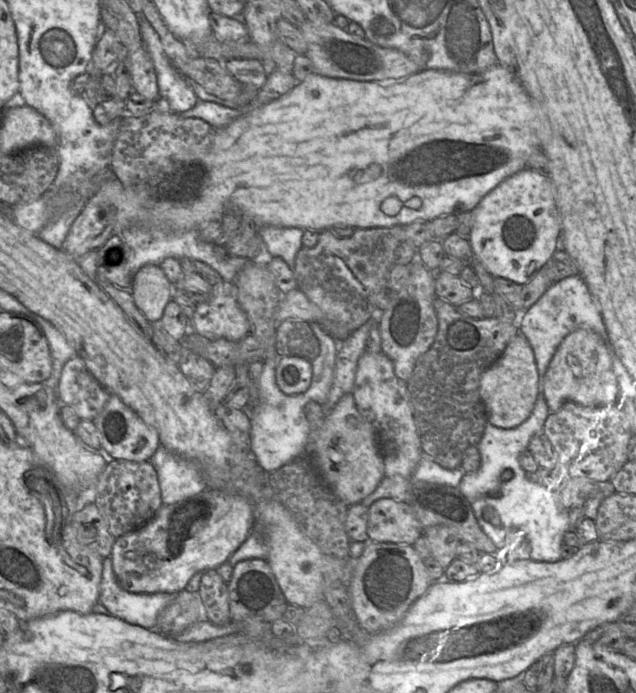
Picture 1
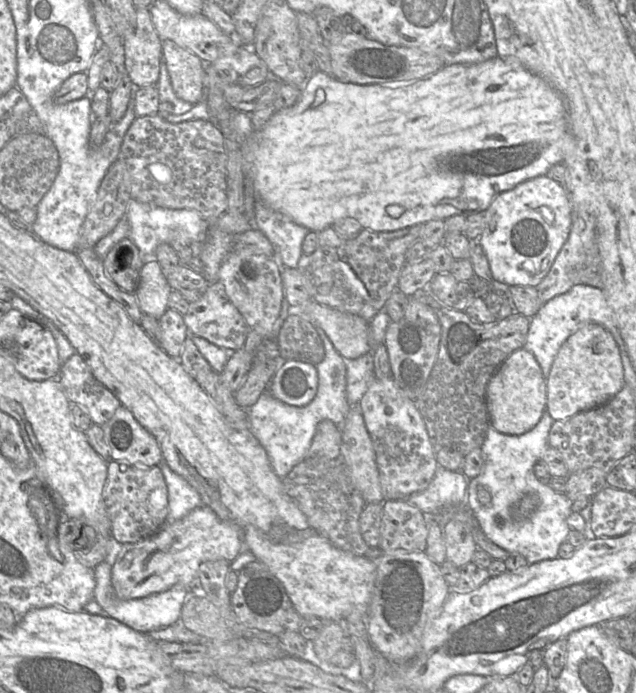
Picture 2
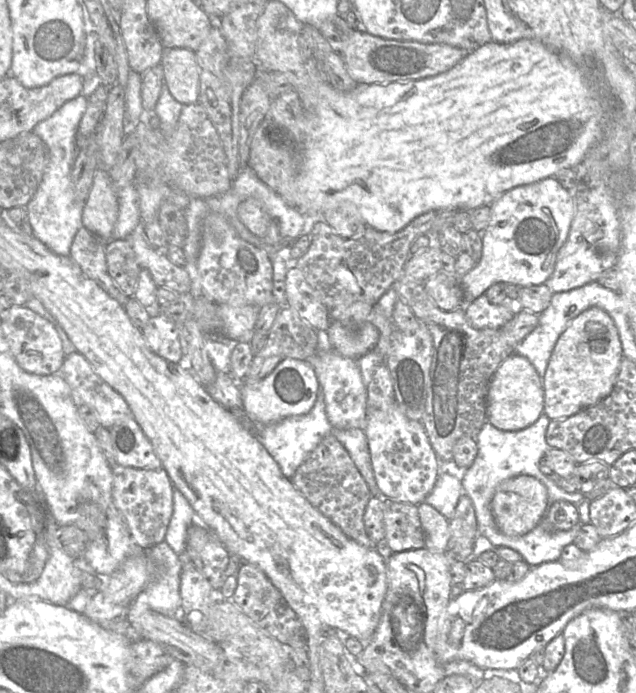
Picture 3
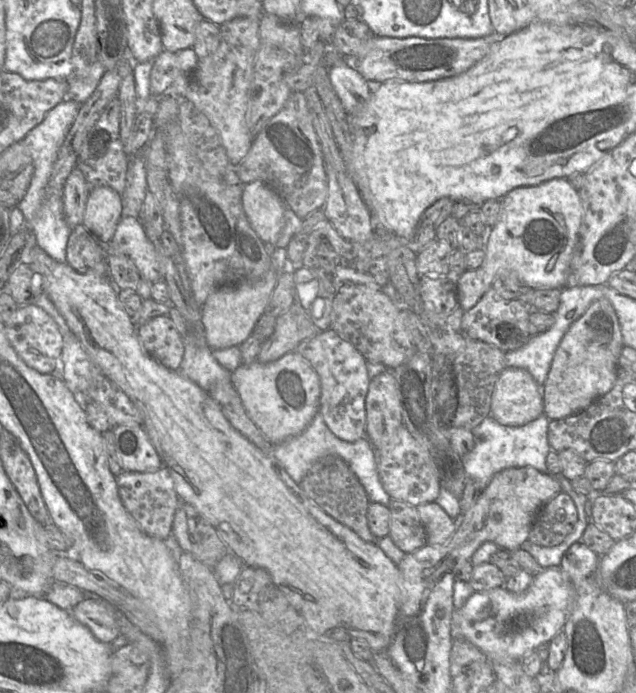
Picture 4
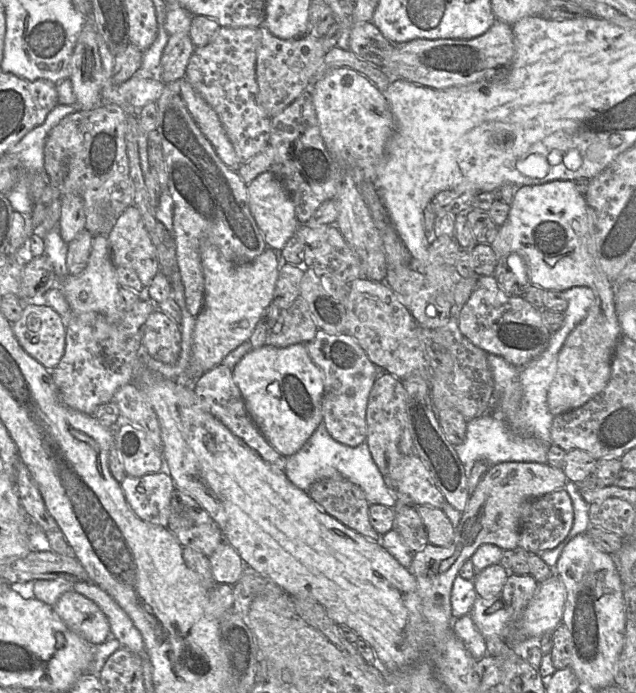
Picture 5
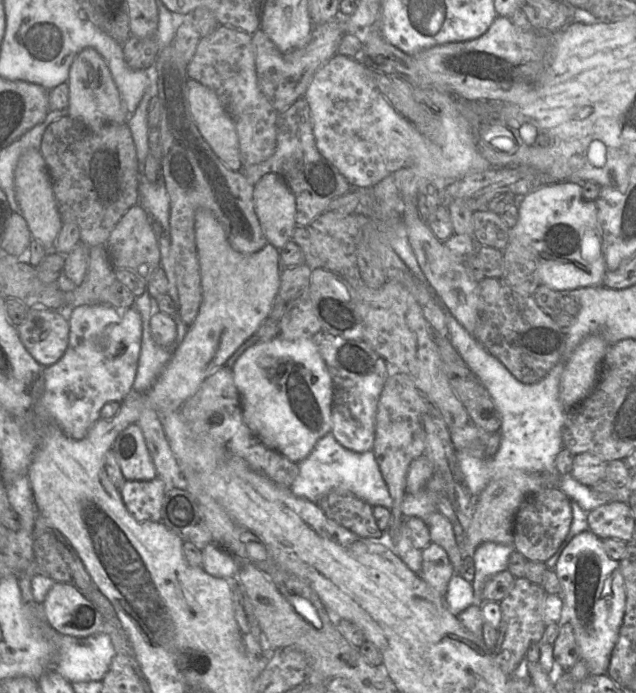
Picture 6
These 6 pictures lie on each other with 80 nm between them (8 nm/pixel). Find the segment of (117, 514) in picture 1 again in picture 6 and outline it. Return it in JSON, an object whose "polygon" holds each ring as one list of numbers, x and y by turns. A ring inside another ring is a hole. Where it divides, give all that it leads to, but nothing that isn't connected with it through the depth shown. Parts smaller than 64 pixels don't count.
{"polygon":[[159,477,152,480,125,480,120,495,127,510,139,521,161,521,166,485]]}

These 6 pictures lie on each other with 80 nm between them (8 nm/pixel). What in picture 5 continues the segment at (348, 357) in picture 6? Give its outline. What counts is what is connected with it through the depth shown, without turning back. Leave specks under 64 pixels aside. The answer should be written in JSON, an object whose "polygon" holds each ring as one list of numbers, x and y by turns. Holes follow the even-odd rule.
{"polygon":[[318,329,314,339,303,344,311,360,324,375,321,409,322,421,327,431,335,441,350,447,366,442,366,410,369,394,378,378,378,367,371,362,357,340,349,334,332,334]]}

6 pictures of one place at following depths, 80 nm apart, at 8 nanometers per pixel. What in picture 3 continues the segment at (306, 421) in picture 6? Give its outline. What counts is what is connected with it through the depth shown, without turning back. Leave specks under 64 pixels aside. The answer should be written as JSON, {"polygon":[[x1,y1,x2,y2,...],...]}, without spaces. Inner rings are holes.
{"polygon":[[283,358,270,374,255,383,240,383,243,409,254,424,267,425,308,413,317,398,319,382,308,360]]}

